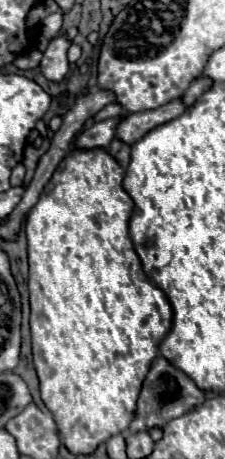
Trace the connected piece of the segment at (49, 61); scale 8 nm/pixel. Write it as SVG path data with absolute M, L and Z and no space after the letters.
M65 34L53 38L47 46L47 50L43 52L43 60L41 60L41 70L43 74L53 80L53 82L61 82L69 70L69 62L67 62L67 50L71 46L71 40L65 38Z

